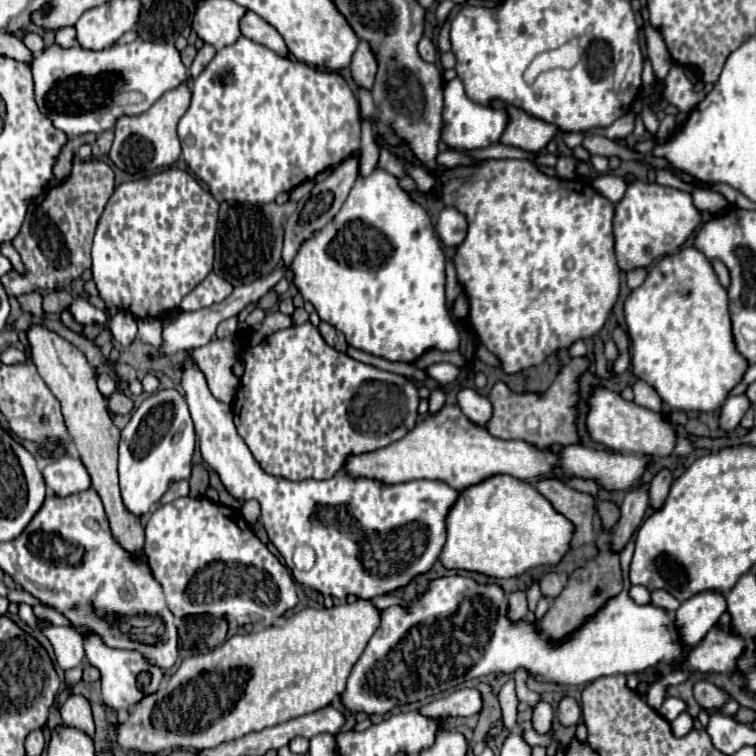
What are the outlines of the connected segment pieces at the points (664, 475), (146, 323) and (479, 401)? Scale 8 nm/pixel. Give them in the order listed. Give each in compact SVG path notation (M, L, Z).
M661 468L661 470L653 476L653 480L651 480L651 490L649 490L649 502L651 502L653 508L659 508L659 506L665 502L667 494L669 494L671 482L673 482L673 474L671 474L669 468Z
M143 318L143 322L139 322L139 332L145 344L159 346L159 342L163 342L163 328L157 318Z
M473 388L459 390L457 404L463 410L463 414L477 426L485 426L485 422L491 418L491 410L493 410L491 402Z

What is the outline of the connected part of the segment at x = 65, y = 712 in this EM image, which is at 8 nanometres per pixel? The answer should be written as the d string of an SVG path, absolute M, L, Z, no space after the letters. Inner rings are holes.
M71 694L65 704L61 706L61 718L67 726L79 728L93 736L95 732L95 722L93 722L93 710L91 702L83 694Z

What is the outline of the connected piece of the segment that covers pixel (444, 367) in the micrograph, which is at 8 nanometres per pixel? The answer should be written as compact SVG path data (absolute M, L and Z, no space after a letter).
M441 362L441 364L431 364L431 366L427 368L427 374L429 374L431 378L435 378L439 384L449 384L449 382L453 382L453 380L457 378L459 368L453 366L453 364Z

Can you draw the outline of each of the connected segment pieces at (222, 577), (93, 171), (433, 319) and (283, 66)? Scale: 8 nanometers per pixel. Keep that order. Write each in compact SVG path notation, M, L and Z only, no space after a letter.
M185 496L159 506L145 526L145 554L157 582L163 586L169 610L179 618L207 612L217 618L223 616L227 620L235 620L241 626L249 622L271 626L299 602L291 572L275 554L269 552L265 544L261 544L251 526L243 520L241 512L211 502L209 498Z
M75 154L75 166L71 168L71 178L67 178L67 182L61 182L59 186L53 186L47 190L47 194L43 196L41 202L35 202L27 208L27 218L19 230L19 234L13 238L13 246L21 256L21 262L25 266L25 272L17 272L15 268L11 270L11 274L5 274L1 278L1 282L7 286L9 296L23 296L23 294L33 294L37 290L57 290L57 288L67 288L73 280L81 278L81 274L85 270L91 268L91 242L93 242L93 234L99 222L99 216L107 204L107 200L111 198L115 190L115 174L111 170L109 164L105 164L103 160L91 158L87 162L83 162L79 158L79 154Z
M377 168L369 176L357 178L355 186L351 188L351 192L349 192L345 204L341 206L339 214L335 216L335 220L331 224L327 224L323 230L319 230L319 234L313 234L307 242L303 242L303 246L299 246L299 254L291 262L291 272L293 272L293 284L299 290L299 294L303 296L303 300L311 302L315 306L319 318L323 322L335 326L337 330L341 330L345 334L349 346L353 346L357 350L387 358L391 362L399 362L399 360L413 362L429 348L437 348L437 350L445 350L445 352L459 348L459 332L457 332L457 326L453 324L451 314L445 304L445 256L441 250L441 242L435 234L435 228L433 228L427 212L415 200L411 200L411 196L399 186L399 180L393 174L387 174L385 170Z
M239 36L237 42L233 42L231 46L225 46L223 50L219 50L215 54L215 58L205 66L203 74L199 74L199 78L193 80L193 98L191 98L191 106L185 112L185 116L179 120L179 140L183 146L183 158L191 170L191 174L195 174L201 182L205 182L209 186L209 192L219 200L235 200L235 202L249 202L249 204L267 204L273 202L277 198L277 194L281 192L291 192L295 186L299 186L305 180L315 178L319 172L337 166L339 162L343 162L345 158L353 156L359 152L361 146L361 110L359 110L359 102L353 94L353 90L349 88L349 84L343 80L343 76L339 72L325 72L319 68L311 68L299 60L291 60L291 58L283 58L279 54L275 54L273 50L267 50L267 46L251 42L245 36Z

